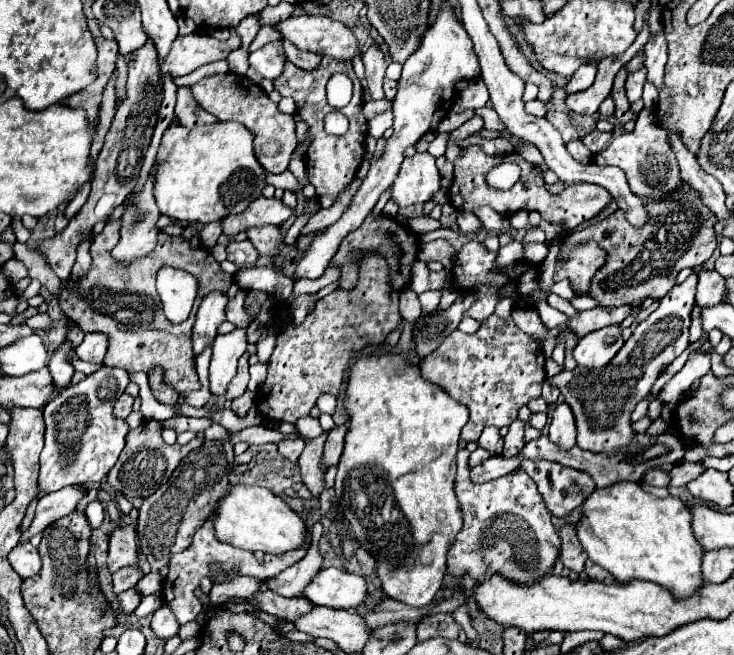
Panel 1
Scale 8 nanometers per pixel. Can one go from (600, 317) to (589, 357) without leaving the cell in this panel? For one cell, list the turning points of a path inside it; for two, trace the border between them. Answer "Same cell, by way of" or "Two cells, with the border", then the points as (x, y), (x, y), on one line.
Two cells, with the border (579, 340), (582, 340), (586, 335), (589, 335), (590, 333), (597, 331), (598, 329), (603, 329), (604, 327), (610, 326), (611, 324), (620, 324)

